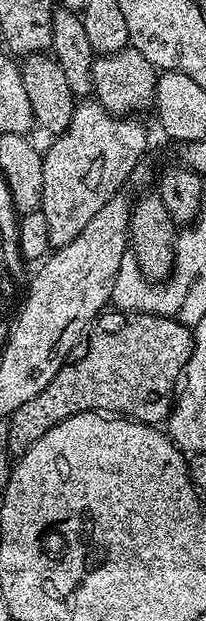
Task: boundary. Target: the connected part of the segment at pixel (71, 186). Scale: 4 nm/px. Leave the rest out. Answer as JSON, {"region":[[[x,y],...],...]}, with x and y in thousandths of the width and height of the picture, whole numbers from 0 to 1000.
{"region":[[[403,159],[354,179],[354,192],[311,214],[282,216],[267,227],[209,246],[218,275],[218,308],[209,309],[204,340],[238,357],[238,391],[257,398],[330,395],[413,372],[432,353],[529,327],[529,320],[583,309],[612,291],[641,290],[655,271],[699,258],[694,245],[714,240],[714,208],[650,187],[568,188],[505,169],[456,159]]]}

